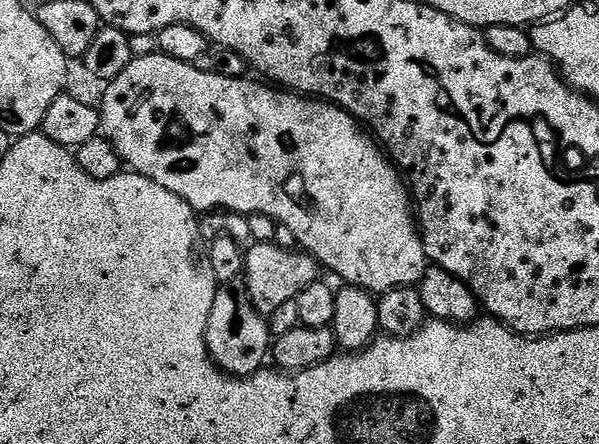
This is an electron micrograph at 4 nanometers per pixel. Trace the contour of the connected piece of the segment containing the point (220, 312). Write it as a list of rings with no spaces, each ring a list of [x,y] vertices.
[[[246,283],[227,284],[218,289],[213,302],[213,310],[209,310],[209,326],[207,327],[207,349],[218,368],[223,369],[229,376],[251,376],[268,363],[269,353],[273,348],[273,337],[268,317],[262,316],[253,306],[247,293]]]

